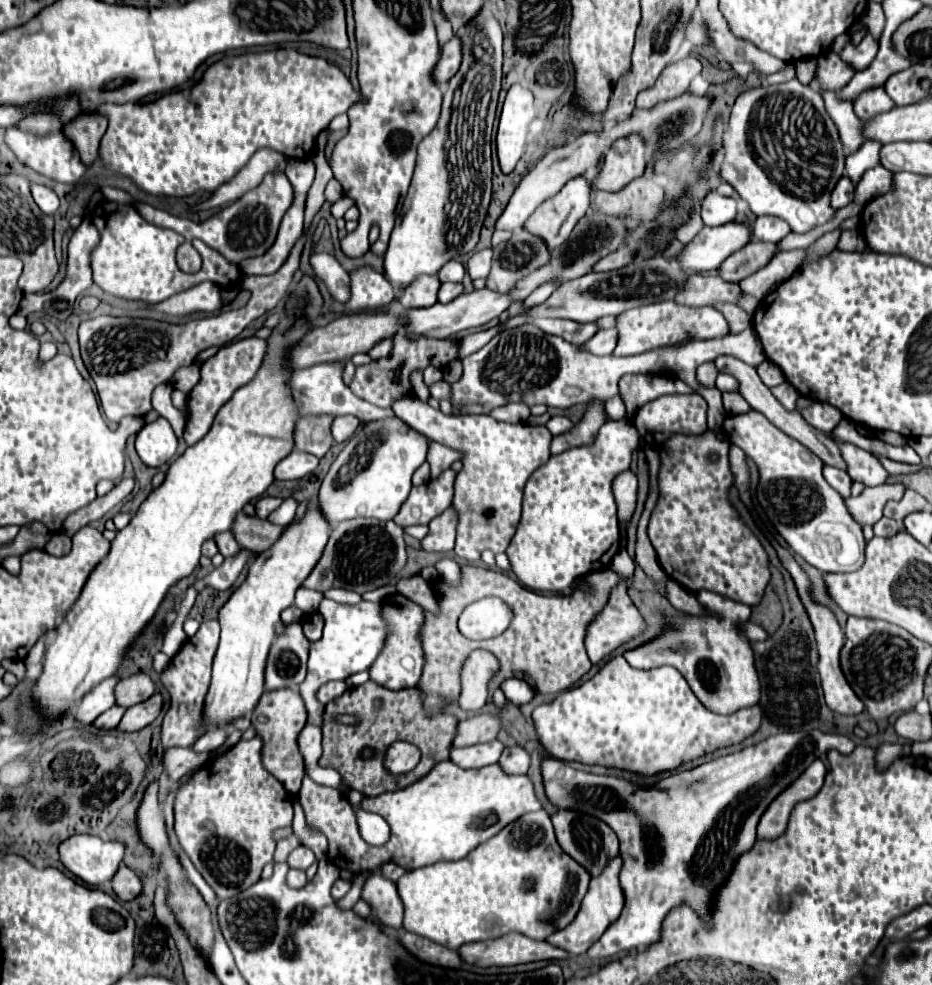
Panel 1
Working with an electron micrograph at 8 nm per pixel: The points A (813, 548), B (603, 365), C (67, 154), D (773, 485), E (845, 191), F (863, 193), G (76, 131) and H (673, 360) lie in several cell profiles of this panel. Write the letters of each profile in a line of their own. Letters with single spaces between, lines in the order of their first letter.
A D
B H
C
E
F
G

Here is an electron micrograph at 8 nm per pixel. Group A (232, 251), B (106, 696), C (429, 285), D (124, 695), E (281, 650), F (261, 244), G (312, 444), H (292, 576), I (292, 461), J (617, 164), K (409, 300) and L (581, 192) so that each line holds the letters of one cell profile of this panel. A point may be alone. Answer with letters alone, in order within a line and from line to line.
A F
B
C K
D
E
G
H
I
J
L

